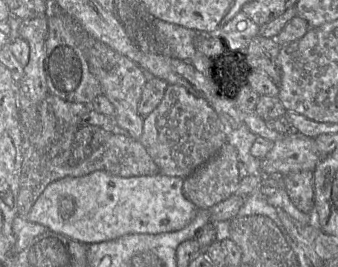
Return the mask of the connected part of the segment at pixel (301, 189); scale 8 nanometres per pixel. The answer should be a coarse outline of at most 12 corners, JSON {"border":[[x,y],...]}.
{"border":[[313,172],[282,176],[295,207],[314,213]]}

